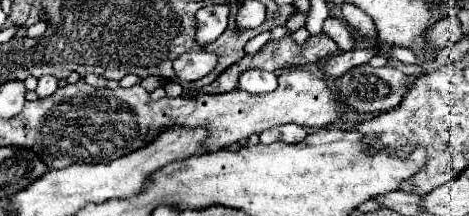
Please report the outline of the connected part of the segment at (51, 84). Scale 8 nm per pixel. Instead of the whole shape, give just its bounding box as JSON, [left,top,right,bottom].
[35,75,57,97]

